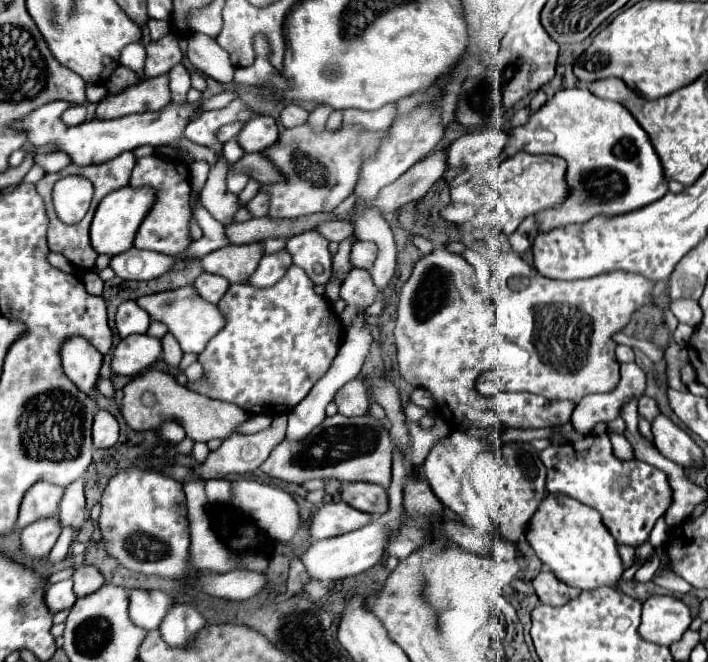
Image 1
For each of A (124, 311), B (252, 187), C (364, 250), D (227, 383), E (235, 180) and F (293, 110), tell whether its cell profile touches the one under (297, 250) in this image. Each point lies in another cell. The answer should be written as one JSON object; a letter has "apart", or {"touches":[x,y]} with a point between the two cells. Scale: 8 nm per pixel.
{"A":"apart","B":"apart","C":"apart","D":{"touches":[305,272]},"E":"apart","F":"apart"}

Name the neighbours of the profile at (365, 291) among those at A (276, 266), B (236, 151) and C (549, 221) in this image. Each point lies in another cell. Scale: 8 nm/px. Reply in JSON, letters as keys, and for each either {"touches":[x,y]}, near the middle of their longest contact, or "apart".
{"A":"apart","B":"apart","C":"apart"}

